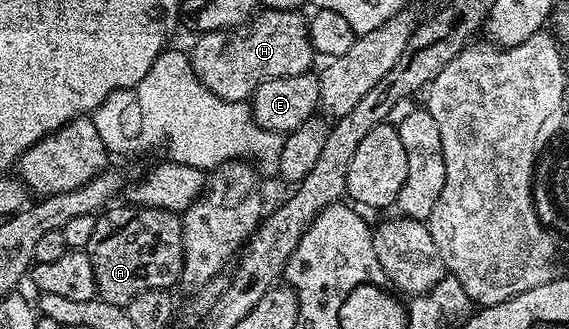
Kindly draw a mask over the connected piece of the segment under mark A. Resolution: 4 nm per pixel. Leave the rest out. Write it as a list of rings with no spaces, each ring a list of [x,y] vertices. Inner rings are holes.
[[[109,207],[96,216],[94,235],[91,236],[86,251],[90,258],[90,266],[94,266],[99,299],[122,308],[143,292],[171,289],[171,284],[175,285],[180,279],[184,251],[182,250],[182,226],[177,213],[167,212],[161,208],[116,207]]]

